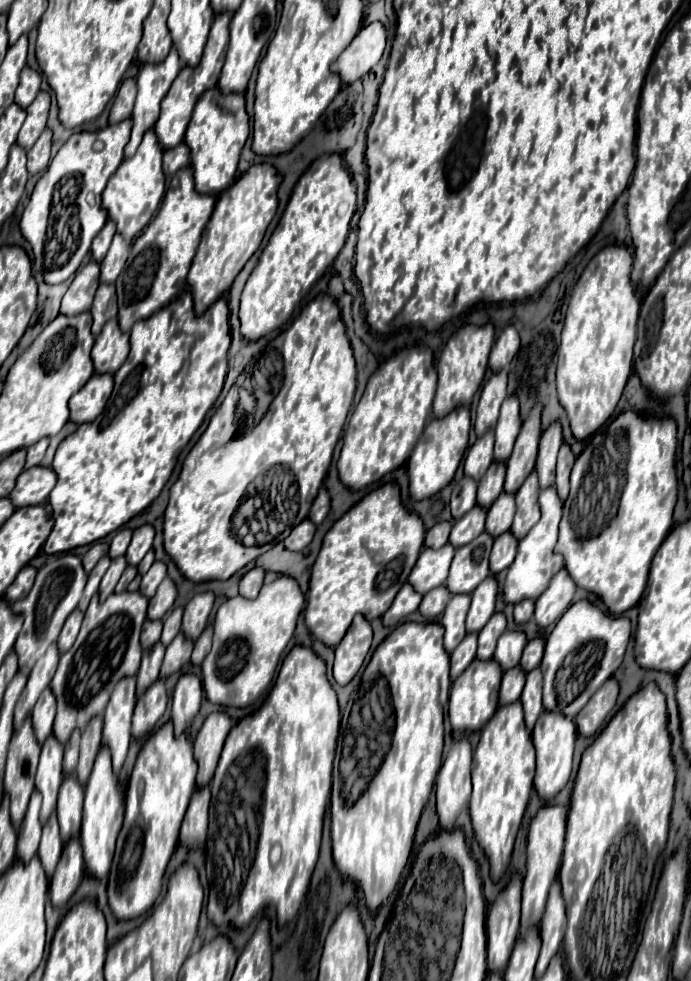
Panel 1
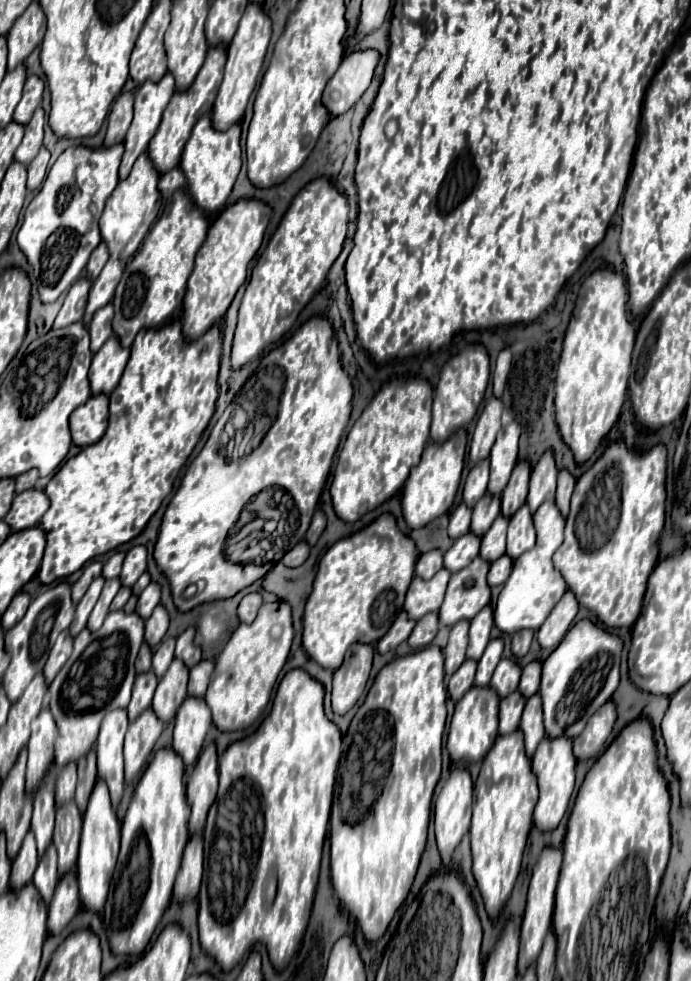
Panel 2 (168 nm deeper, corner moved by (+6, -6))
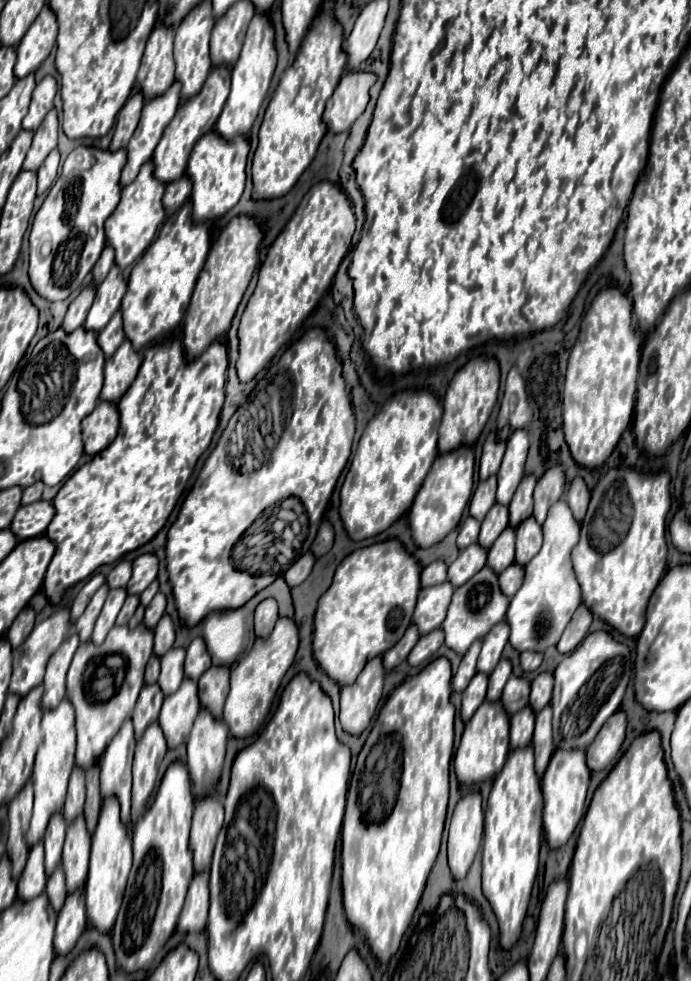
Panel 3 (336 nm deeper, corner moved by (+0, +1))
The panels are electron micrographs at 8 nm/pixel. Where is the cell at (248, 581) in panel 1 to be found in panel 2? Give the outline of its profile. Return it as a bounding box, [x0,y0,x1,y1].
[238,592,262,622]

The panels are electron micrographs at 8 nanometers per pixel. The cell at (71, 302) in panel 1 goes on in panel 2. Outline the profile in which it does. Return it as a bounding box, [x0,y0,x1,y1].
[54,278,90,328]

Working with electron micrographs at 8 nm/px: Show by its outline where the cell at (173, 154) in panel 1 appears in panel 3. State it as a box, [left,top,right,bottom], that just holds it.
[162,175,192,217]

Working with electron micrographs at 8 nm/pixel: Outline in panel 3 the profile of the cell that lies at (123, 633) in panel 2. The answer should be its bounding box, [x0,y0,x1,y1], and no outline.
[68,625,154,769]

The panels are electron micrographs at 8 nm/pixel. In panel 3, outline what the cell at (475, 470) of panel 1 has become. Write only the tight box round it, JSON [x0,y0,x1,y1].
[470,475,496,521]

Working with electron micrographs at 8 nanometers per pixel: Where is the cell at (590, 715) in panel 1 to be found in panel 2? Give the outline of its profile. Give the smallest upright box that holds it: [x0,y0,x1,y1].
[574,700,616,758]

